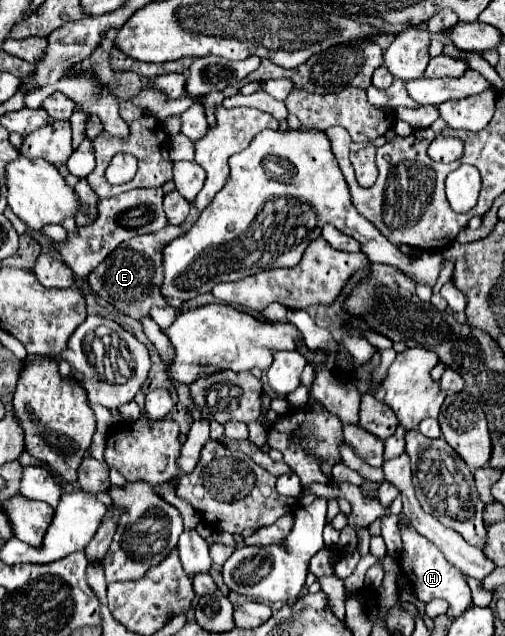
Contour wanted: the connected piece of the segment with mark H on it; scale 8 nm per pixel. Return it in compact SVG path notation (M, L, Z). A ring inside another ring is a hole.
M400 515L400 523L404 525L400 529L402 535L402 549L400 549L400 569L404 573L404 577L410 581L412 591L416 595L416 599L420 603L428 603L432 599L444 599L448 601L448 619L458 619L466 609L472 607L472 597L470 597L470 587L466 583L466 575L458 569L452 567L452 563L448 563L444 559L444 555L440 553L440 549L428 541L426 537L422 537L410 523L408 519L404 519L404 515Z

